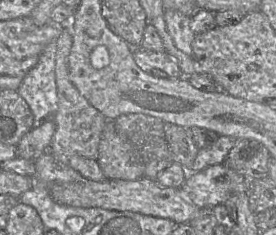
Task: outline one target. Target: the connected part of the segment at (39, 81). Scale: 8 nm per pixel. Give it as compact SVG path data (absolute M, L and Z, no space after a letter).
M51 42L44 48L38 63L26 74L17 90L28 104L35 125L52 119L58 108L55 60L56 44Z

